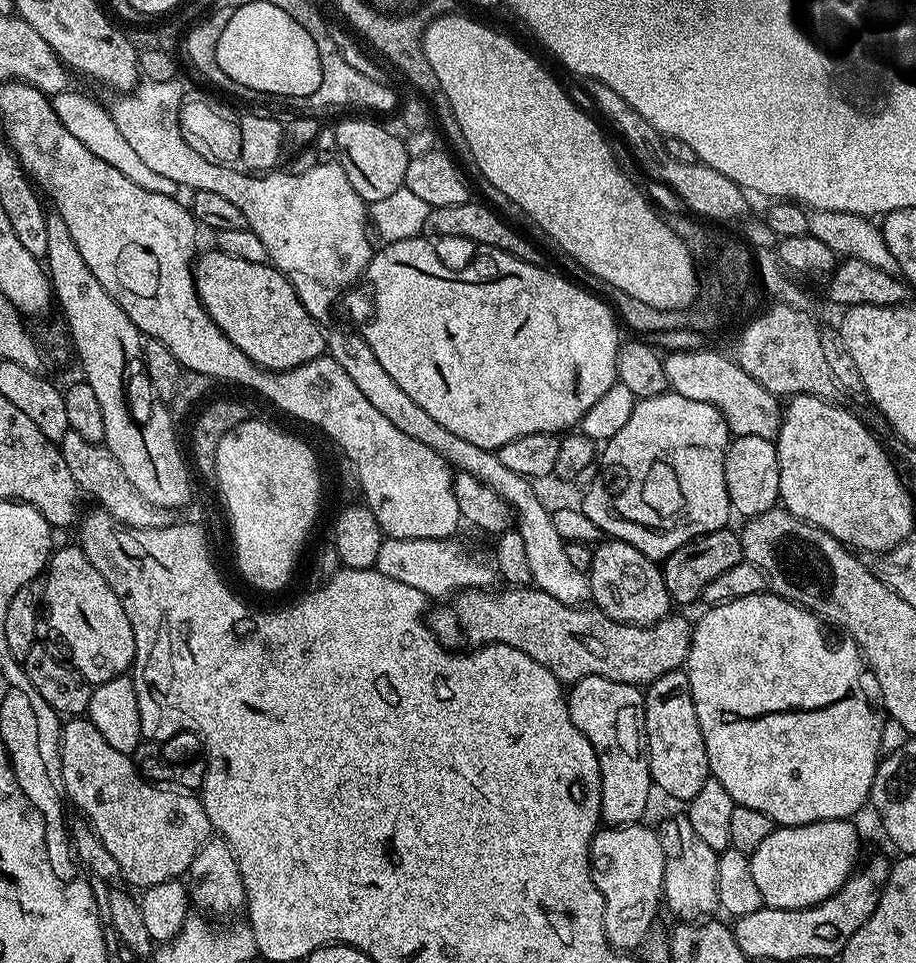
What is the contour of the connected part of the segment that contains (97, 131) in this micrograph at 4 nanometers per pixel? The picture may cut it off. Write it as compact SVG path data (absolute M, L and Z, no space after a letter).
M65 90L51 97L54 114L58 114L58 122L62 122L62 126L66 126L66 130L70 130L70 134L74 134L74 138L78 138L78 142L82 142L82 146L86 146L86 150L94 154L94 158L102 158L102 162L126 174L126 178L130 178L134 186L142 186L142 190L150 190L154 194L176 196L178 185L171 178L162 178L162 174L150 170L150 166L142 162L142 157L127 144L124 135L118 131L118 126L114 126L111 111L105 105L103 108L96 101L72 91Z

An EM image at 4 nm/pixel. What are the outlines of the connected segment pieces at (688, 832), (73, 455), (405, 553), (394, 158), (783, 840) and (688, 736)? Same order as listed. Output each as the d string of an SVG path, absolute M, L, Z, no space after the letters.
M680 814L666 819L657 827L659 842L664 854L664 895L666 908L669 908L680 922L695 922L712 918L721 911L718 902L718 858L720 853L710 846L690 825L687 815Z
M69 430L58 441L62 458L66 458L66 466L70 474L74 474L77 489L85 497L93 496L95 503L104 508L114 519L122 522L125 528L165 528L170 523L170 512L166 508L155 508L134 486L130 486L130 478L122 474L122 466L118 466L118 458L110 454L103 444L86 442L82 434Z
M394 538L383 540L378 550L375 569L394 582L403 582L405 586L414 586L425 598L448 596L466 588L487 589L494 578L494 572L480 560L475 560L468 552L463 552L456 542L431 540L430 538Z
M344 120L335 125L336 155L342 170L346 170L346 178L350 178L350 186L365 202L373 202L387 198L399 188L404 187L406 166L409 158L405 141L394 133L387 132L380 124L372 120Z
M851 819L827 820L826 822L810 822L802 826L790 826L789 828L783 826L773 827L770 838L766 838L762 842L762 846L758 846L758 850L754 850L750 853L750 874L754 874L754 883L757 884L758 891L762 894L765 905L769 908L809 908L815 904L821 904L826 898L833 896L835 892L846 883L849 876L857 871L858 861L861 859L860 836L856 833L856 828L852 823L853 821Z
M687 671L662 674L662 678L647 685L644 692L644 739L648 746L648 769L653 785L681 802L692 800L710 779L710 773L706 742L698 726Z

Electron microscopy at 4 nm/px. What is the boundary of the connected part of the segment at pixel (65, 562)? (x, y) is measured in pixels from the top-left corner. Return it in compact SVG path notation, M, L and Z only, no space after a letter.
M78 546L57 547L46 569L44 598L46 624L64 639L68 647L70 663L91 682L93 686L110 682L125 675L131 669L134 658L134 630L118 594L94 570L86 554Z

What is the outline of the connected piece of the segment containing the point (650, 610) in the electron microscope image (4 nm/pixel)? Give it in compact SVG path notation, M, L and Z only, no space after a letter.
M601 539L592 549L592 565L587 573L592 591L591 603L614 622L645 628L647 624L658 623L673 611L674 601L666 590L661 565L626 542Z

